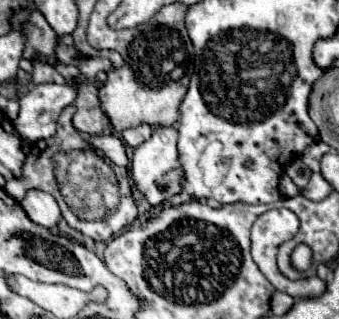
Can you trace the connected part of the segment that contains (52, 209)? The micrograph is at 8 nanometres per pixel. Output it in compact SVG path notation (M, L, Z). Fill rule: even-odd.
M31 189L25 199L21 201L23 211L29 215L29 219L45 229L53 229L59 225L61 221L61 213L59 213L59 205L55 203L55 199L49 193L43 191L35 191Z

